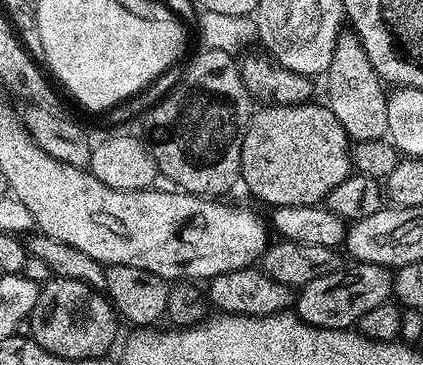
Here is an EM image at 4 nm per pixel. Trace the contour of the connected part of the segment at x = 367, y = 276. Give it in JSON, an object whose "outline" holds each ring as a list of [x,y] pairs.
{"outline":[[[349,262],[341,265],[326,277],[314,277],[305,287],[299,288],[294,299],[294,314],[304,323],[322,329],[352,329],[369,309],[389,302],[393,298],[393,272],[382,265]]]}

